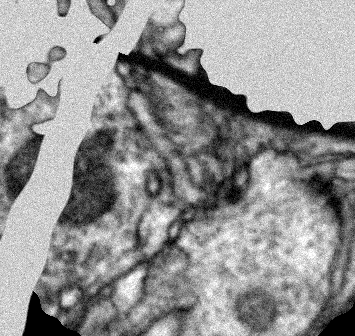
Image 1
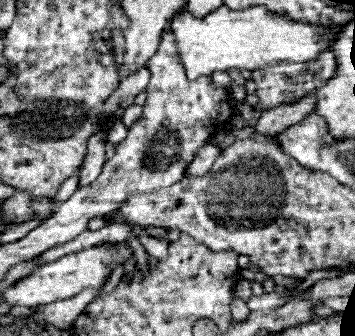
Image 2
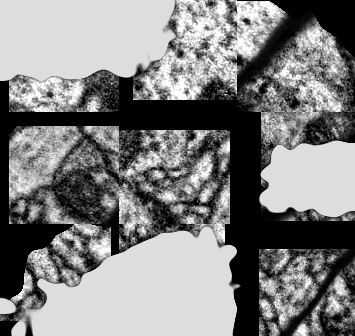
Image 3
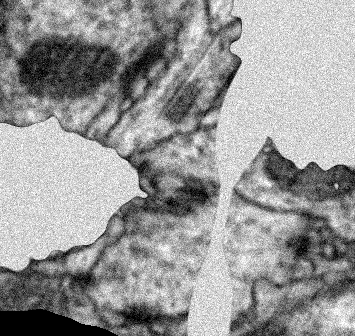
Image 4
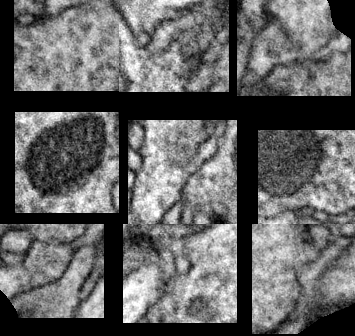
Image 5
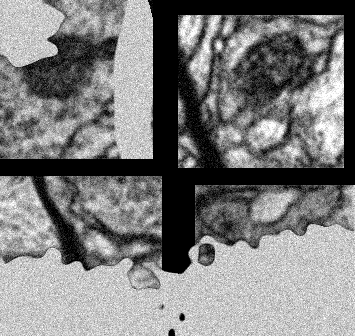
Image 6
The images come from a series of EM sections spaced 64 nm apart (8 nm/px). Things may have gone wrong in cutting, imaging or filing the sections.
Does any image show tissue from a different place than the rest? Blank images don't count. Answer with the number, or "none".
none

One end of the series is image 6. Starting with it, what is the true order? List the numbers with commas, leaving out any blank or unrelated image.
6, 1, 3, 5, 4, 2

